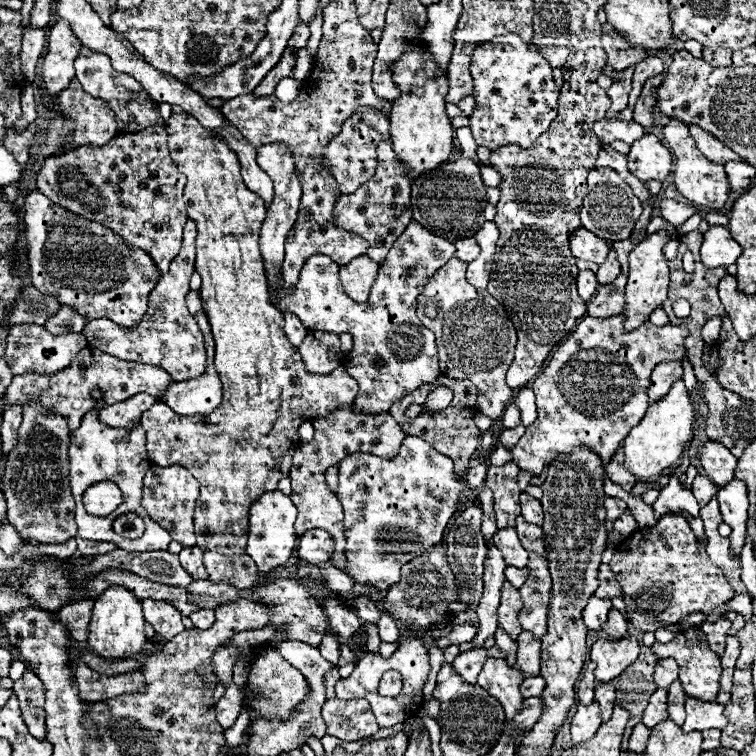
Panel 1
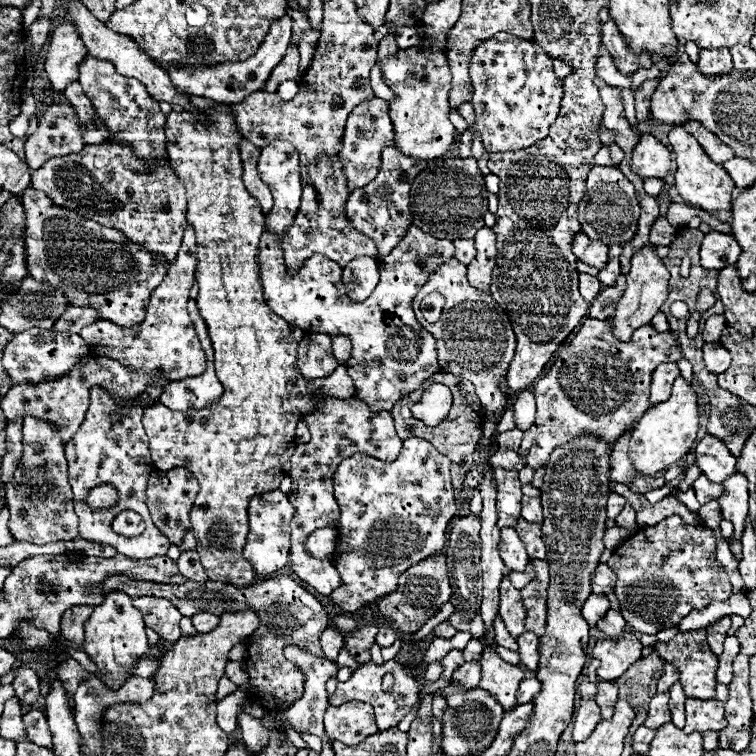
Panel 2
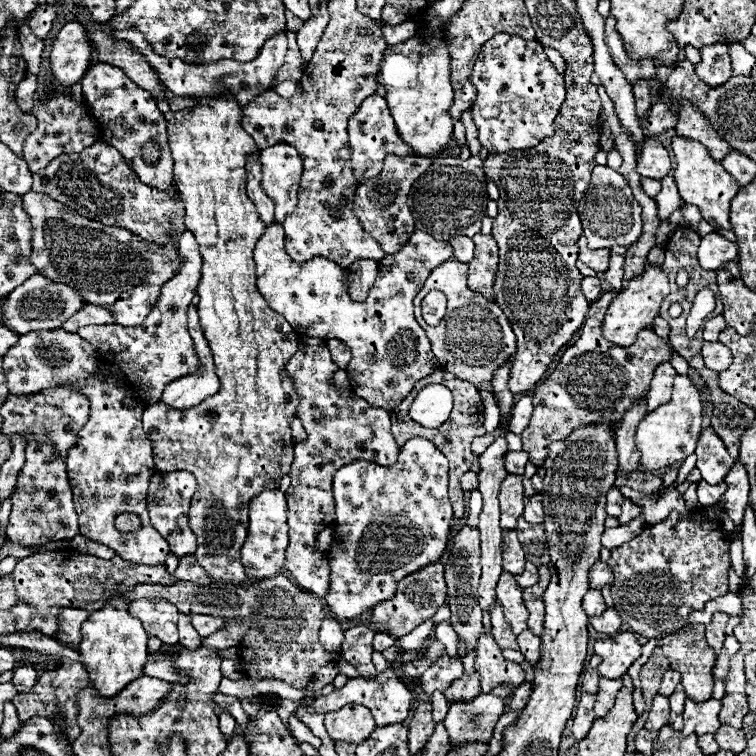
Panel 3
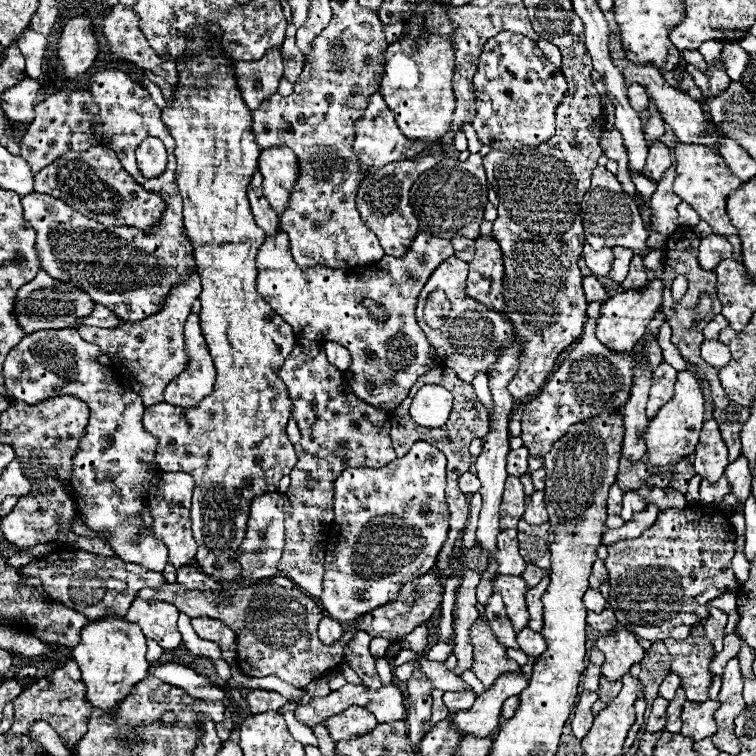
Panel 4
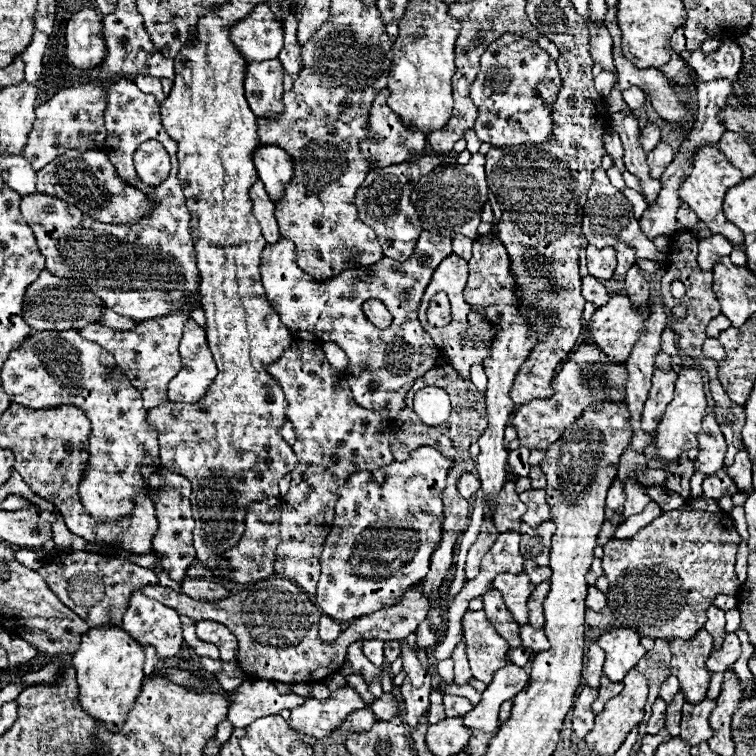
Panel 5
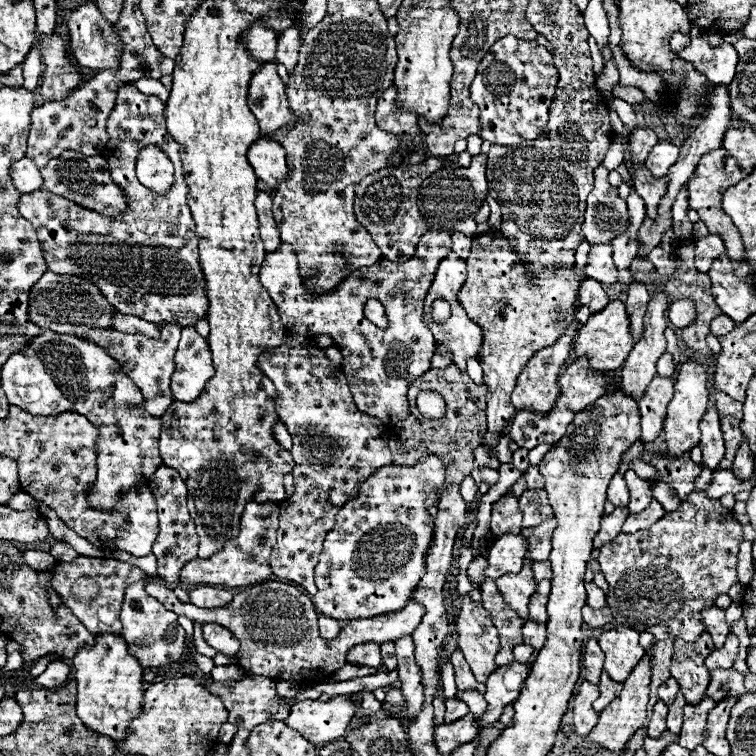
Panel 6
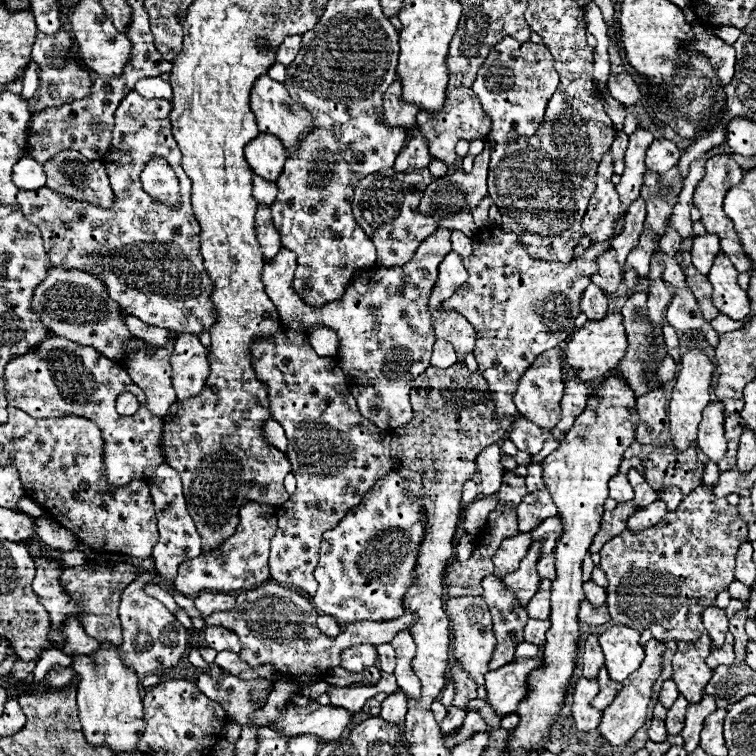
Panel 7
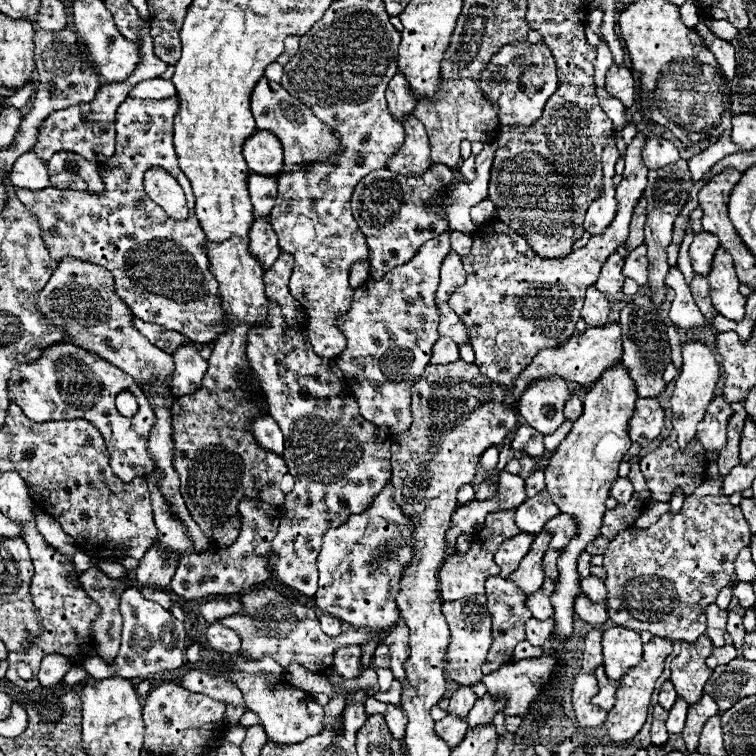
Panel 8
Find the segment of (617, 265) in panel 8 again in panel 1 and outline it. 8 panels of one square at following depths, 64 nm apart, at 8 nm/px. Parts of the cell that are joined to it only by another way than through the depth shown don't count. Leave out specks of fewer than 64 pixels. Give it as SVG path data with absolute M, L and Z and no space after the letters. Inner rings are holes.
M580 228L570 236L570 250L578 260L588 260L594 264L602 264L608 256L608 242L600 240L592 232Z

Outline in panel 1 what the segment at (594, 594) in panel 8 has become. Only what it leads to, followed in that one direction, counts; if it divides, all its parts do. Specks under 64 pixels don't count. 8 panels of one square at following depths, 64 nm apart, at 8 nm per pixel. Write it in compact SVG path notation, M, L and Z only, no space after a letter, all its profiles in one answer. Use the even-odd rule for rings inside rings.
M592 596L582 612L584 616L584 622L590 630L600 630L600 626L606 622L606 616L608 616L608 610L612 608L612 602L610 600L604 600L604 598L596 598Z

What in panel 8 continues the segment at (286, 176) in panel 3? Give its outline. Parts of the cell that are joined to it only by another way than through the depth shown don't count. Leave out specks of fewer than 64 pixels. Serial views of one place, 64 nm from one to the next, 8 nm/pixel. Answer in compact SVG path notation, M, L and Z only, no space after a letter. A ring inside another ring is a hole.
M256 130L244 142L244 158L248 168L264 174L264 176L278 176L282 170L282 144L280 140L268 130Z

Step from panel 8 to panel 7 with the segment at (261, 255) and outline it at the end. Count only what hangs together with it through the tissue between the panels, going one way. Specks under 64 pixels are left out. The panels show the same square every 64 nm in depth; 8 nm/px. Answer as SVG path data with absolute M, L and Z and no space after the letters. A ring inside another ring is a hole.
M260 206L256 212L256 238L258 238L258 244L262 248L264 260L272 260L272 256L276 256L276 252L282 248L278 230L272 226L270 208Z

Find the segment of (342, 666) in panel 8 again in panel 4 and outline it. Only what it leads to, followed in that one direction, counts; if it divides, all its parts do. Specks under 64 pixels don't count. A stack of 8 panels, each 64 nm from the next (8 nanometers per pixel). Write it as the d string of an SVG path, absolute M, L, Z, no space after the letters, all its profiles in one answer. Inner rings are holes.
M372 638L370 646L368 646L368 650L370 650L372 658L374 658L374 660L384 658L384 656L386 656L386 648L388 648L388 644L390 644L388 640L382 640L382 638Z

